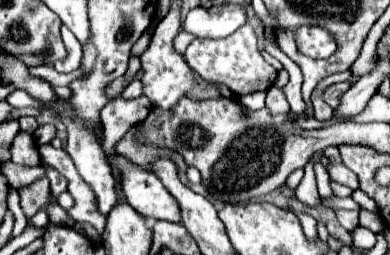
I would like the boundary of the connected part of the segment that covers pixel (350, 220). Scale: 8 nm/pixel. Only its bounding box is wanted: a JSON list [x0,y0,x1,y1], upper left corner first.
[336,209,358,233]

